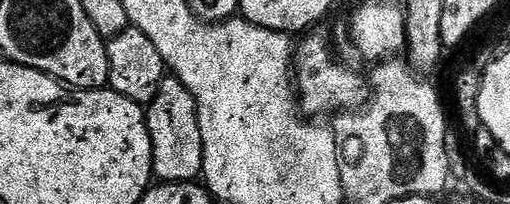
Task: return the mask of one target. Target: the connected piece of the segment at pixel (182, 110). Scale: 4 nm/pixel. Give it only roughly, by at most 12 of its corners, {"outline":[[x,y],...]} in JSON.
{"outline":[[167,77],[145,108],[153,178],[188,183],[204,149],[192,93]]}

